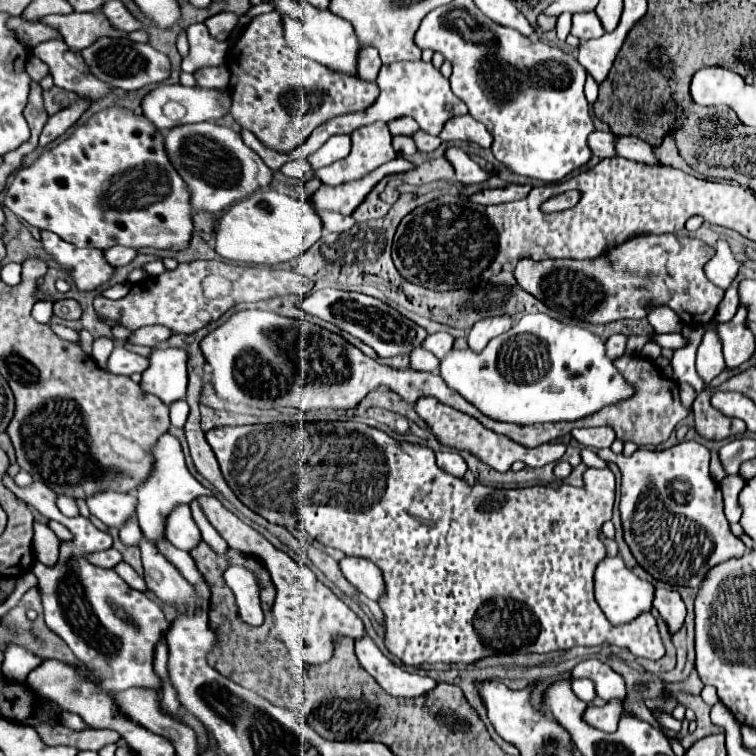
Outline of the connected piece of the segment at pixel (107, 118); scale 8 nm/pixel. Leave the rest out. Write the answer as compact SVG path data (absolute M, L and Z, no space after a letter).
M118 106L96 112L84 124L76 126L76 130L64 142L60 142L56 148L42 152L30 166L20 168L16 172L16 176L14 176L14 182L10 184L10 188L6 192L4 206L8 210L12 210L20 220L24 220L26 224L30 224L30 226L34 226L38 230L50 230L50 232L58 234L62 240L66 240L66 242L70 242L74 246L92 246L92 248L100 248L100 250L106 250L106 248L112 248L112 246L128 246L128 248L136 248L136 250L138 248L156 248L156 250L180 252L180 250L188 248L188 244L192 240L192 234L194 234L194 220L192 220L194 210L190 206L190 188L180 178L180 174L174 170L174 166L172 166L172 162L168 158L166 148L164 148L162 132L148 118L136 116L130 110L118 108Z

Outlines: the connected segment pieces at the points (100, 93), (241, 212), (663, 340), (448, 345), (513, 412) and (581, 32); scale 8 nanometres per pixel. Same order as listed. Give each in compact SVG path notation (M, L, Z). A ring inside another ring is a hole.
M60 38L38 44L32 54L48 64L58 88L88 96L92 100L100 100L110 92L106 82L92 76L82 54L66 46L66 42L62 42Z
M258 190L252 196L236 202L220 220L216 228L216 252L222 258L246 264L274 266L290 262L308 250L322 236L322 222L318 214L298 198L280 194L276 190Z
M676 332L676 334L656 334L652 340L656 340L662 348L670 348L670 350L678 350L678 348L684 348L688 344L688 340L684 338L682 332Z
M448 332L430 334L430 338L426 338L424 342L424 348L434 352L438 358L444 358L454 348L454 336L450 336Z
M526 314L508 332L492 338L482 352L452 350L440 366L440 376L446 384L474 404L484 416L518 424L546 424L546 422L576 422L600 412L606 406L620 404L634 396L636 388L618 372L614 360L606 356L606 342L582 326L570 326L550 318L548 314Z
M580 12L580 14L574 14L572 34L576 38L580 38L582 42L584 40L590 40L590 38L602 36L604 30L602 30L602 24L600 24L596 12Z

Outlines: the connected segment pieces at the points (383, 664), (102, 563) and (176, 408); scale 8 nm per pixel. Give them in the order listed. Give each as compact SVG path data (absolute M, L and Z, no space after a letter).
M368 634L356 640L356 656L360 664L366 668L366 672L374 676L374 680L392 696L416 698L428 694L436 686L432 678L406 672L400 666L392 664Z
M110 548L101 552L92 552L92 554L86 554L86 560L90 564L96 564L96 566L111 569L120 561L122 561L122 555L114 548Z
M178 400L178 402L170 404L170 422L174 426L182 428L184 422L186 422L186 416L188 416L188 404L186 404L186 400Z

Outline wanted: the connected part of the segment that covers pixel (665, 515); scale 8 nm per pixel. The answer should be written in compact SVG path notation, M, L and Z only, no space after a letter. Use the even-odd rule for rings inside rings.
M678 442L668 450L638 448L632 456L614 454L606 448L598 450L598 456L614 462L622 472L620 516L624 540L638 564L656 580L698 588L712 566L746 552L744 542L732 534L724 518L723 495L708 472L710 452L706 446L698 442ZM694 498L698 508L692 524Z

